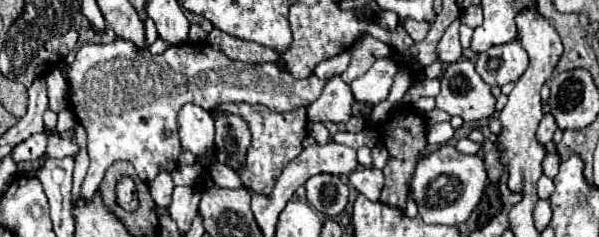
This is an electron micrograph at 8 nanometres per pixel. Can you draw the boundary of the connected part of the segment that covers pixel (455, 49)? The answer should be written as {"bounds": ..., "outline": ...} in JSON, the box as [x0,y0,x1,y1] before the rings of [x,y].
{"bounds":[437,20,463,64],"outline":[[[455,20],[443,34],[443,38],[439,40],[439,46],[437,46],[437,54],[439,54],[439,60],[445,62],[445,64],[451,64],[451,62],[457,62],[461,56],[463,56],[463,48],[461,48],[461,42],[459,42],[459,20]]]}

